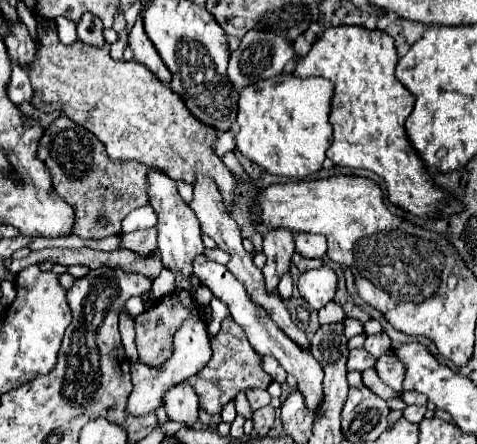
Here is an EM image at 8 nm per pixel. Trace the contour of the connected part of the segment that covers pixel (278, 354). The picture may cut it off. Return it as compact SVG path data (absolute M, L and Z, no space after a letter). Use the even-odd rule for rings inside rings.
M201 254L201 256L197 256L197 258L193 260L193 272L195 272L195 276L197 276L205 286L211 288L213 296L221 298L221 300L229 306L231 318L245 330L245 336L247 336L249 344L253 346L253 350L259 352L261 356L265 356L265 354L267 354L267 356L273 356L273 358L285 368L287 374L293 374L293 376L297 378L297 388L299 388L299 392L305 396L307 408L309 408L311 412L315 412L315 410L319 408L321 398L323 398L323 388L321 388L321 382L323 382L323 368L319 366L319 362L315 360L315 356L311 356L311 350L299 348L299 344L295 344L295 342L267 316L267 312L265 312L261 306L253 304L251 298L247 296L243 284L241 284L223 264L217 264L217 262L207 260L207 258Z

